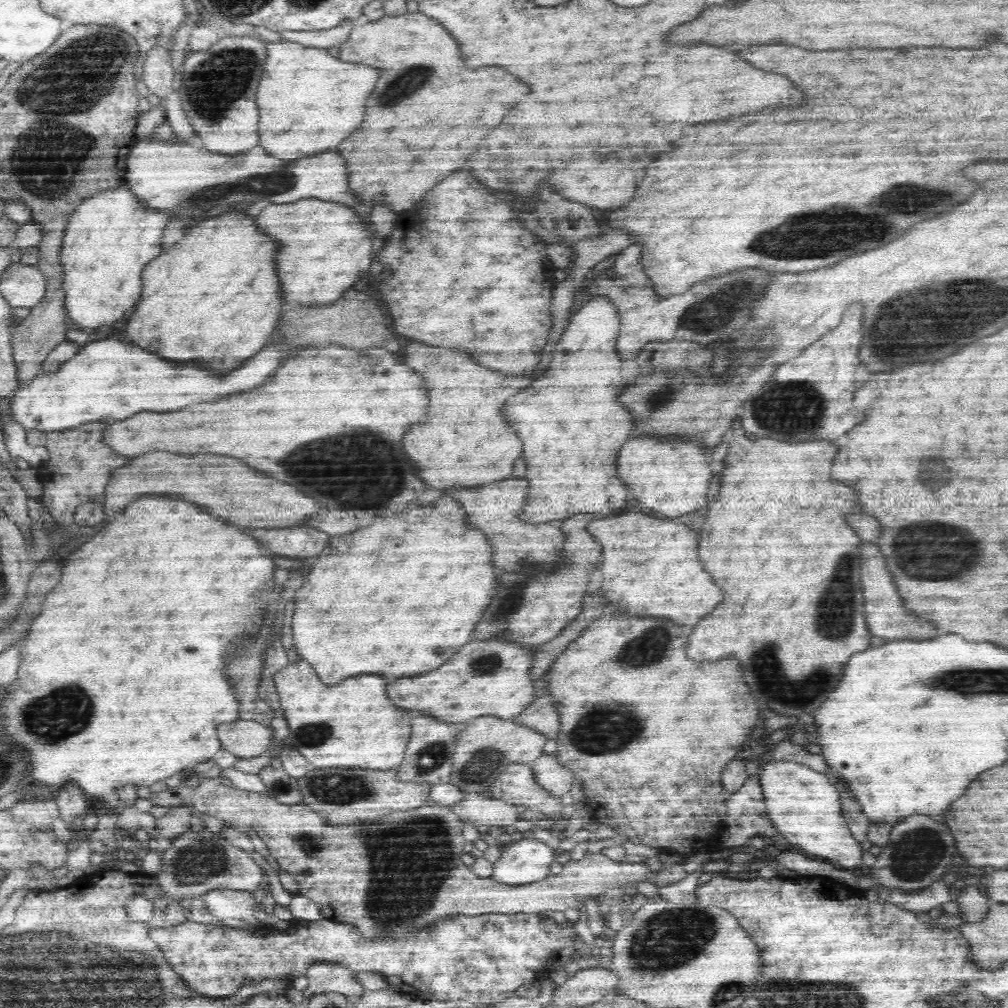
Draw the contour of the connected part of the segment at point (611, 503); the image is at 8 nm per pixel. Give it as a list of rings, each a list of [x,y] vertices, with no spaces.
[[[592,299],[578,310],[578,312],[571,317],[570,324],[566,328],[566,332],[562,334],[562,338],[558,340],[554,352],[552,352],[552,360],[550,360],[550,366],[546,372],[542,372],[536,380],[532,380],[532,384],[528,388],[524,388],[522,392],[516,392],[514,396],[510,396],[504,404],[502,404],[502,414],[504,414],[504,420],[508,424],[510,430],[514,430],[514,434],[522,440],[522,458],[524,458],[524,464],[526,464],[526,480],[528,480],[528,494],[526,494],[526,502],[516,510],[516,517],[520,521],[526,524],[542,524],[542,523],[558,523],[562,519],[570,518],[571,516],[580,514],[589,514],[593,518],[600,516],[600,518],[606,518],[606,516],[612,516],[614,510],[620,510],[622,506],[626,506],[626,488],[624,484],[618,482],[618,476],[616,476],[616,468],[614,468],[614,460],[618,456],[618,450],[620,446],[630,438],[630,430],[632,430],[632,424],[630,424],[630,416],[628,412],[624,412],[624,408],[620,408],[620,404],[616,404],[614,400],[614,392],[620,384],[624,384],[622,376],[618,374],[622,362],[620,358],[616,356],[614,352],[614,340],[616,340],[616,334],[618,334],[618,317],[616,317],[616,311],[612,309],[612,305],[606,301],[606,299]]]

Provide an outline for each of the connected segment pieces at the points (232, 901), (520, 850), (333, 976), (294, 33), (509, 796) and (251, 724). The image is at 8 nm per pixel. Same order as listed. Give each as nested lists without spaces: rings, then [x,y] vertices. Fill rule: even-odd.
[[[220,888],[207,891],[200,898],[212,916],[230,926],[240,926],[242,922],[236,920],[253,915],[253,907],[257,904],[249,893]]]
[[[521,839],[501,848],[490,879],[505,885],[525,885],[550,874],[554,850],[538,840]]]
[[[314,963],[306,974],[309,980],[309,989],[313,994],[322,994],[327,992],[340,993],[346,997],[352,1004],[363,999],[363,994],[368,991],[365,986],[354,979],[352,971],[334,963]]]
[[[350,21],[339,24],[334,28],[324,30],[280,30],[280,36],[284,40],[294,41],[307,47],[328,49],[332,46],[339,46],[346,36],[350,34],[352,25]]]
[[[511,763],[496,777],[491,791],[496,799],[516,806],[525,806],[528,811],[540,812],[548,818],[562,814],[564,805],[561,799],[546,793],[535,782],[529,765]]]
[[[238,718],[231,722],[216,724],[214,729],[221,747],[240,759],[258,757],[265,752],[273,734],[272,729],[252,719]]]

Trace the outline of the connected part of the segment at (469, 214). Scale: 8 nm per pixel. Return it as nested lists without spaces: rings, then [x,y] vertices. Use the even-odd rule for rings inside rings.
[[[458,170],[448,178],[444,178],[440,184],[436,184],[414,208],[414,214],[404,216],[398,224],[402,226],[404,234],[392,234],[394,238],[392,236],[388,238],[386,250],[380,250],[376,258],[384,266],[384,270],[388,270],[388,276],[382,276],[378,282],[378,292],[390,314],[394,332],[404,338],[426,342],[438,348],[468,352],[468,346],[472,346],[470,354],[474,356],[470,358],[480,366],[492,368],[494,372],[506,374],[506,376],[530,374],[538,362],[538,350],[544,346],[544,342],[538,342],[538,340],[546,340],[553,326],[550,300],[553,300],[553,287],[558,281],[554,277],[557,265],[552,263],[551,257],[546,253],[548,244],[544,244],[542,240],[538,242],[538,236],[532,230],[522,226],[520,212],[514,210],[508,202],[490,194],[484,186],[480,186],[480,182],[470,172]],[[514,258],[528,260],[528,264],[524,266],[528,268],[528,274],[524,272],[522,276],[512,274]]]

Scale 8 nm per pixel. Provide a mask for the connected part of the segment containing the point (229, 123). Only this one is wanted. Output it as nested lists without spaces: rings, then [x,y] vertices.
[[[234,34],[220,36],[217,43],[200,52],[188,52],[180,66],[179,95],[184,114],[195,135],[192,141],[210,152],[240,154],[259,145],[256,86],[266,60],[266,48],[256,35],[240,38]]]

